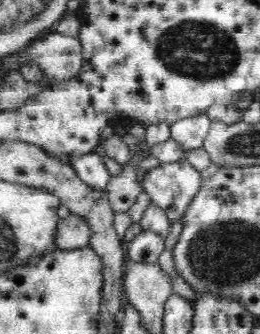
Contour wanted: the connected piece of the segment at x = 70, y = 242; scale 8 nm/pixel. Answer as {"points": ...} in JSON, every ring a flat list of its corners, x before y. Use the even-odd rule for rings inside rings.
{"points":[[68,215,60,219,55,232,55,250,73,250,89,247,90,228,85,218]]}

